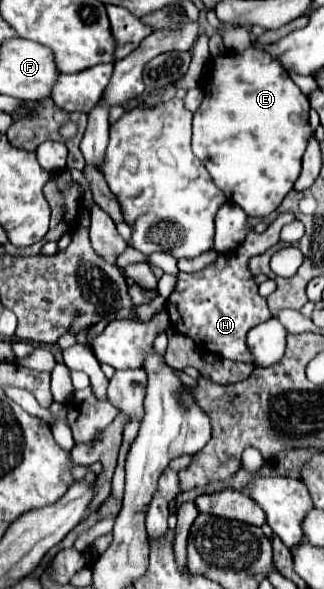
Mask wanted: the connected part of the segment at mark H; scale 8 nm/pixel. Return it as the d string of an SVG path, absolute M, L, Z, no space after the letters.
M278 218L266 228L264 234L251 230L236 250L218 254L214 264L198 272L178 272L178 282L166 306L172 328L178 334L192 338L196 348L202 352L210 352L218 358L228 358L234 362L252 364L252 356L246 346L246 334L252 326L272 318L272 314L266 306L266 300L258 294L258 286L252 282L248 260L272 248L278 242L282 226L288 222L292 222L292 218Z

